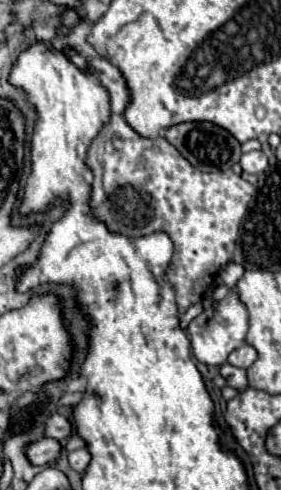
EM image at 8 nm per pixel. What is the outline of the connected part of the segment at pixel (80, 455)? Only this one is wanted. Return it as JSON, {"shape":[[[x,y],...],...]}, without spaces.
{"shape":[[[77,449],[77,451],[71,451],[71,453],[67,455],[67,459],[69,459],[71,469],[75,469],[75,471],[81,473],[81,471],[87,467],[91,455],[89,455],[89,451],[85,451],[85,449]]]}

